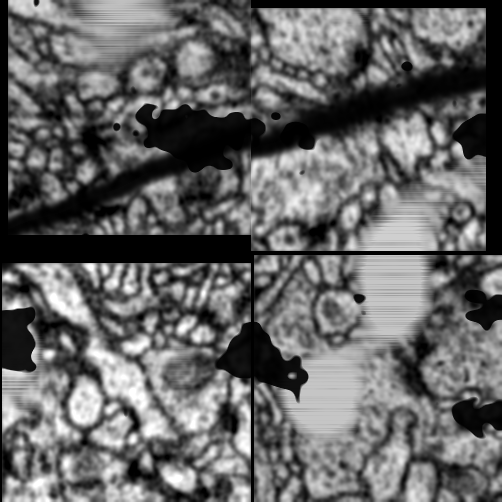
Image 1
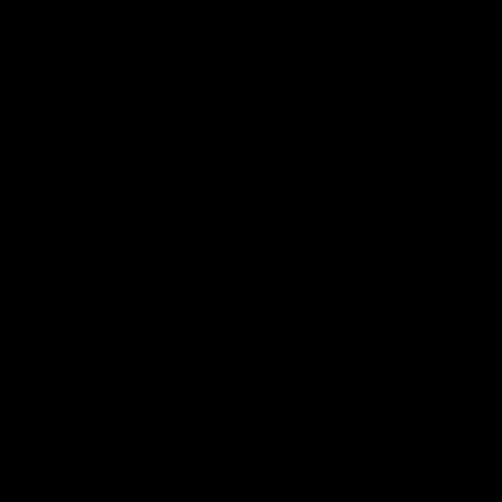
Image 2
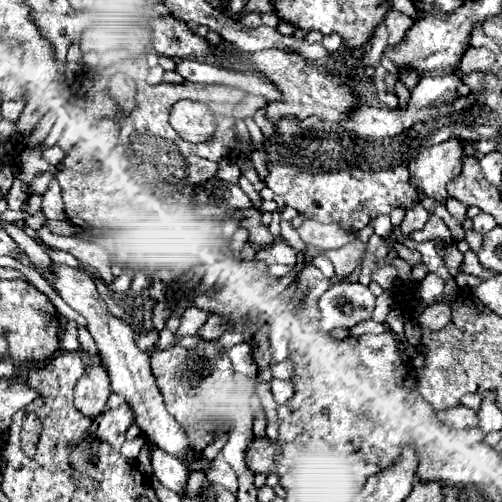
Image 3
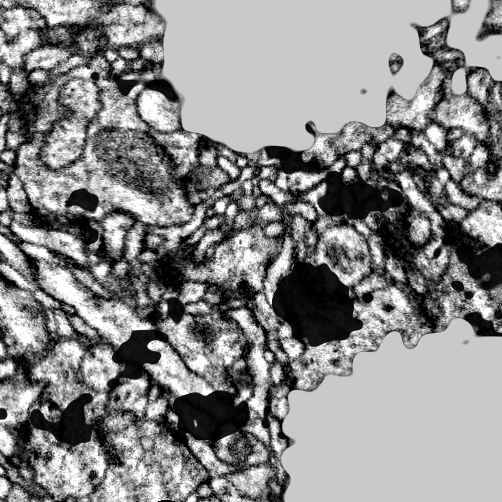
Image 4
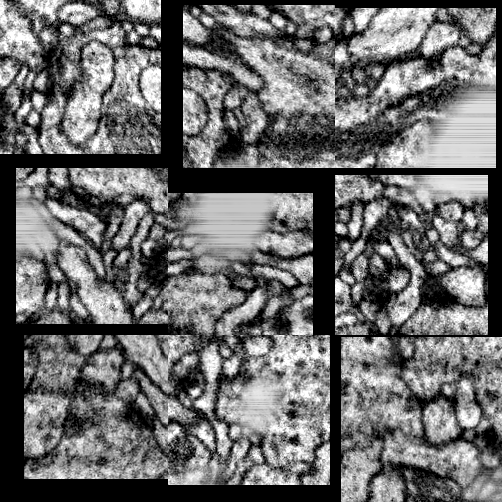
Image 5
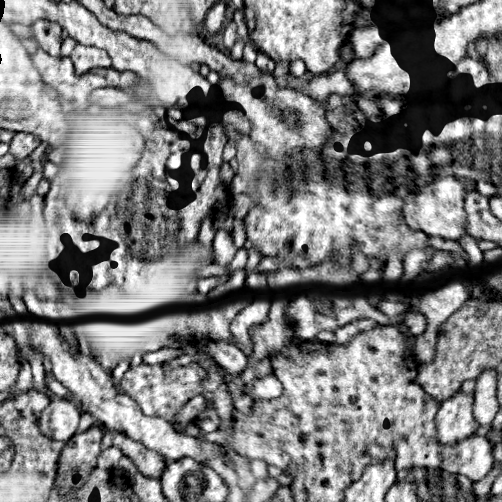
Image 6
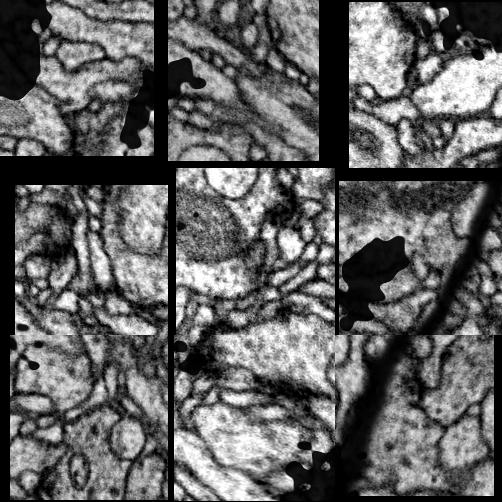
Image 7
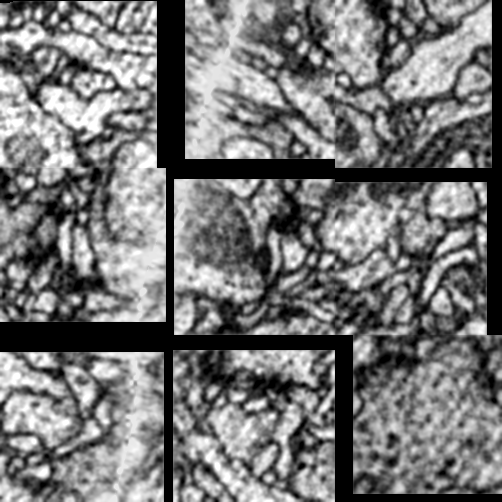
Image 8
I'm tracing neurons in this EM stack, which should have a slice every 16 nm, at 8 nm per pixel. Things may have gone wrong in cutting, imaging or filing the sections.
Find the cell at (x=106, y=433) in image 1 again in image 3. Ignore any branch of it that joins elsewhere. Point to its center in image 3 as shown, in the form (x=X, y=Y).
(x=113, y=426)

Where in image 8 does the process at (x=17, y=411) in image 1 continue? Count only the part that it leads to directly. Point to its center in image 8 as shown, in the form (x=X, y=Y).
(x=12, y=495)

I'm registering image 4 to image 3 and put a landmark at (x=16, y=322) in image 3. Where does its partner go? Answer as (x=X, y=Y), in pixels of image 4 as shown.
(x=5, y=322)

